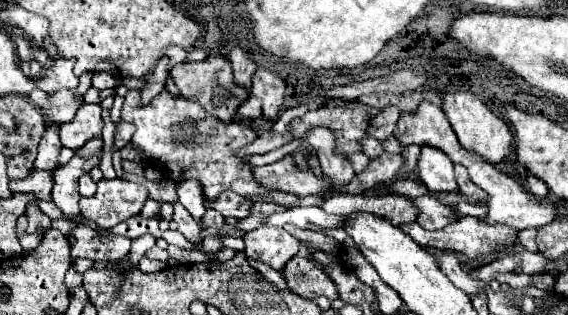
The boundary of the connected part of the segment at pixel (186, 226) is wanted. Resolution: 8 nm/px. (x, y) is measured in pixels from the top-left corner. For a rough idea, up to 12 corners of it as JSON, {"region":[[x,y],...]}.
{"region":[[179,202],[173,220],[187,240],[201,246],[201,228]]}

